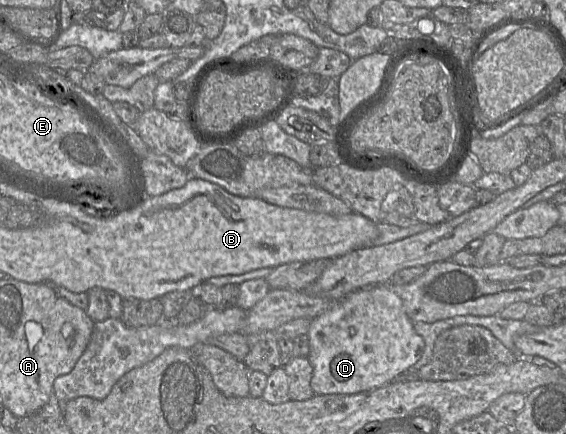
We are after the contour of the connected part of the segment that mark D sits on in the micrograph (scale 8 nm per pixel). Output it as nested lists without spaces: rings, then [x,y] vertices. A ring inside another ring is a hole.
[[[388,284],[374,285],[359,289],[344,299],[334,303],[330,309],[313,319],[308,335],[310,345],[308,357],[313,366],[311,387],[316,395],[356,394],[390,384],[396,376],[402,374],[411,366],[415,365],[421,359],[425,349],[424,339],[414,330],[413,322],[409,319],[406,312],[404,311],[401,298],[390,290]]]

